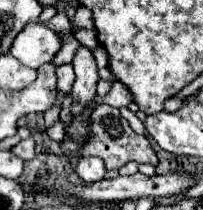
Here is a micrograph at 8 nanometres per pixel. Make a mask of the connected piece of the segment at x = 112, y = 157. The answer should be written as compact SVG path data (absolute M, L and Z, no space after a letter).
M100 104L92 112L92 140L80 148L80 156L98 156L104 160L108 170L122 168L128 160L134 160L138 164L158 164L158 156L154 148L150 146L150 140L146 136L134 134L130 124L120 116L118 108L112 108L108 104Z

